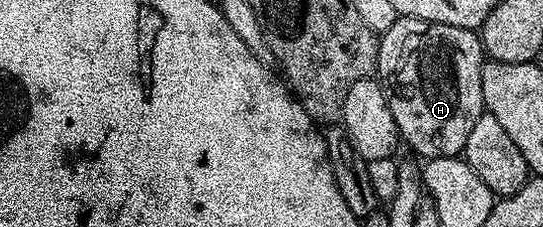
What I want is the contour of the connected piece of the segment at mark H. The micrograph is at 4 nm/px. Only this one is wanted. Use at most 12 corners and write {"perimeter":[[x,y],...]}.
{"perimeter":[[398,16],[375,77],[418,158],[485,109],[481,38]]}

